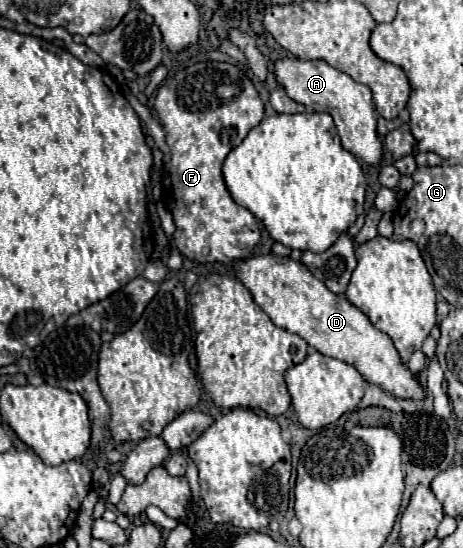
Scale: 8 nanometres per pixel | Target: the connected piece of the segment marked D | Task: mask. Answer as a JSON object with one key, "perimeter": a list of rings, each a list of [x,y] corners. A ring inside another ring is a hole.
{"perimeter":[[[268,253],[238,261],[234,271],[244,287],[252,291],[254,301],[266,311],[276,327],[300,335],[322,355],[354,365],[368,383],[382,387],[396,399],[426,399],[426,391],[422,389],[420,379],[400,359],[392,339],[376,329],[370,319],[346,297],[328,291],[326,285],[312,277],[312,273],[300,261]]]}

